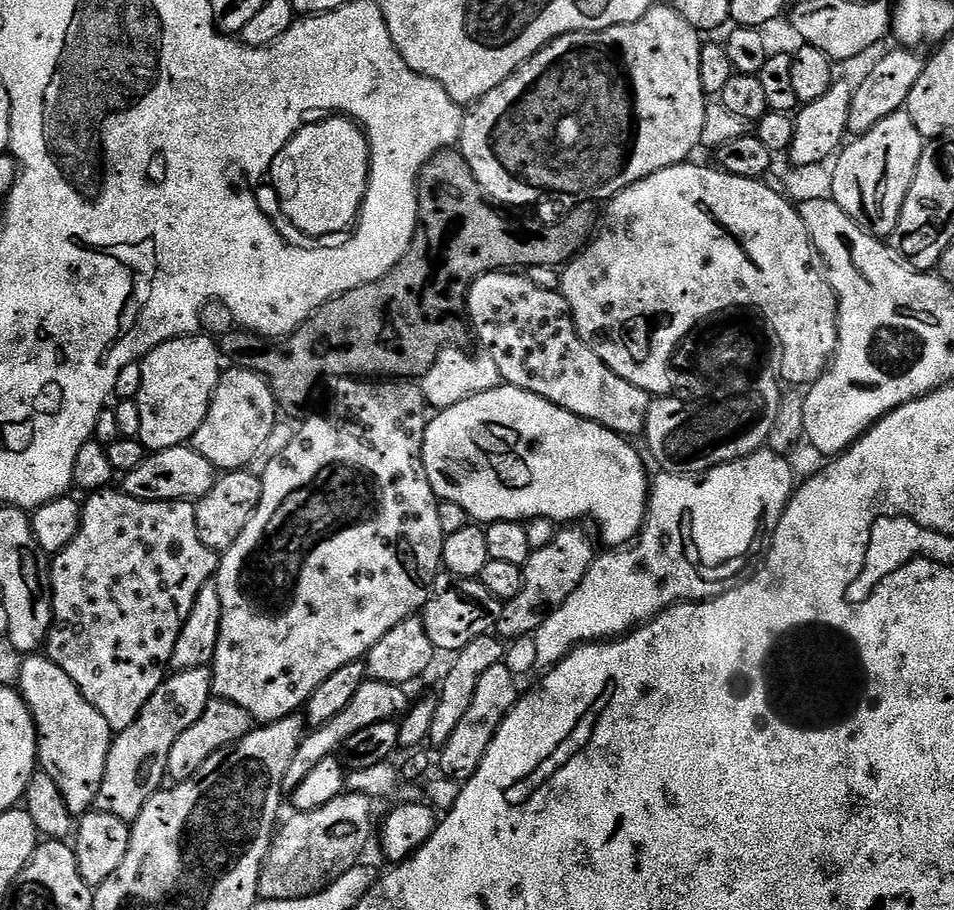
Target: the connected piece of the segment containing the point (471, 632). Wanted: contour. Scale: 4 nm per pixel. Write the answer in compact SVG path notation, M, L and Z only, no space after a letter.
M440 574L431 581L428 600L422 609L422 619L432 645L441 653L455 654L470 646L474 638L489 635L503 613L502 601L490 594L490 590L486 590L479 579Z

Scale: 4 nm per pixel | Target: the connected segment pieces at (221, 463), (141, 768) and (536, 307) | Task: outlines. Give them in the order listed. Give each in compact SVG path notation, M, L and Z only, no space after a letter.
M232 368L221 371L206 418L193 434L191 447L217 470L244 470L262 450L278 421L278 405L267 379L259 371Z
M211 667L173 671L165 678L158 690L154 690L150 702L142 706L134 723L115 733L95 807L106 814L114 814L114 818L136 820L153 794L165 787L170 746L202 718L202 710L206 710L213 698Z
M501 270L488 272L472 283L472 289L468 291L466 301L466 316L471 327L484 339L487 355L494 358L494 366L498 366L498 374L504 384L526 390L530 394L538 394L554 406L562 406L574 414L578 414L583 420L593 420L602 426L606 426L612 432L625 438L636 438L643 433L653 397L646 390L626 382L578 334L576 323L572 317L572 311L568 309L563 295L559 291L551 292L532 280L527 280L527 275L516 270Z

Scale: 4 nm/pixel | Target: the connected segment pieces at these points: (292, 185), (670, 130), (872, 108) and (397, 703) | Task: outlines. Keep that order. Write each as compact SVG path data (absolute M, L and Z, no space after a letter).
M340 114L320 118L317 124L305 123L286 142L286 146L274 158L270 169L272 188L276 191L278 206L288 220L298 222L298 227L306 230L311 236L329 236L343 232L352 227L360 215L360 206L368 192L368 169L370 153L365 129L359 123Z
M657 2L638 22L630 22L622 26L610 26L606 30L593 32L571 32L550 41L538 54L534 54L502 86L490 90L464 113L464 125L460 131L458 151L466 158L474 178L482 186L482 190L497 205L509 204L512 208L528 208L536 204L540 196L546 203L552 204L555 200L564 200L565 209L577 207L578 202L592 202L600 200L607 202L626 190L634 182L646 179L658 170L666 170L675 164L683 164L695 148L701 147L703 126L706 123L706 112L710 103L702 86L702 73L698 70L702 34L678 14L678 10L671 3Z
M892 46L885 56L880 56L872 64L872 69L865 74L852 90L850 98L850 118L848 119L848 136L855 138L866 134L870 130L874 130L874 126L878 126L878 122L882 122L882 118L890 118L890 114L901 111L908 103L908 95L914 86L914 82L918 82L918 78L922 78L922 70L926 63L925 57L919 51L903 46Z
M365 679L364 684L358 686L358 694L354 694L354 698L350 698L350 704L346 706L346 710L342 710L342 714L330 718L330 722L313 727L300 741L298 750L284 775L285 793L291 794L300 785L302 778L306 778L306 774L310 774L310 770L314 770L314 766L318 766L318 762L322 762L322 758L339 753L346 738L350 738L350 734L358 734L358 730L366 730L366 726L374 726L380 720L396 718L407 713L410 699L408 700L408 696L404 692L407 691L399 684Z

